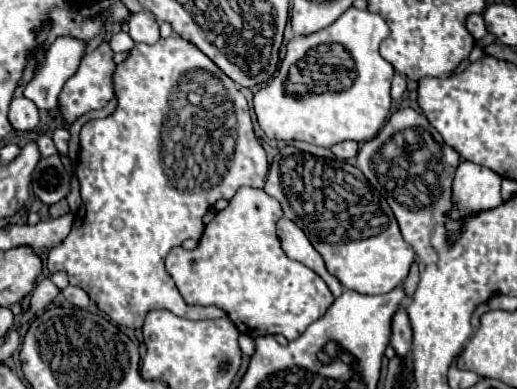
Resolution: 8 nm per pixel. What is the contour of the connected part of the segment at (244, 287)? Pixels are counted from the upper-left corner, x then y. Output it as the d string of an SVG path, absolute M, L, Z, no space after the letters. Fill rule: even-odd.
M242 187L230 205L204 227L194 251L174 247L168 253L166 271L182 297L194 305L218 305L244 335L280 333L288 341L298 339L310 323L326 313L332 293L320 275L286 257L276 235L280 217L282 207L274 197L262 189Z

